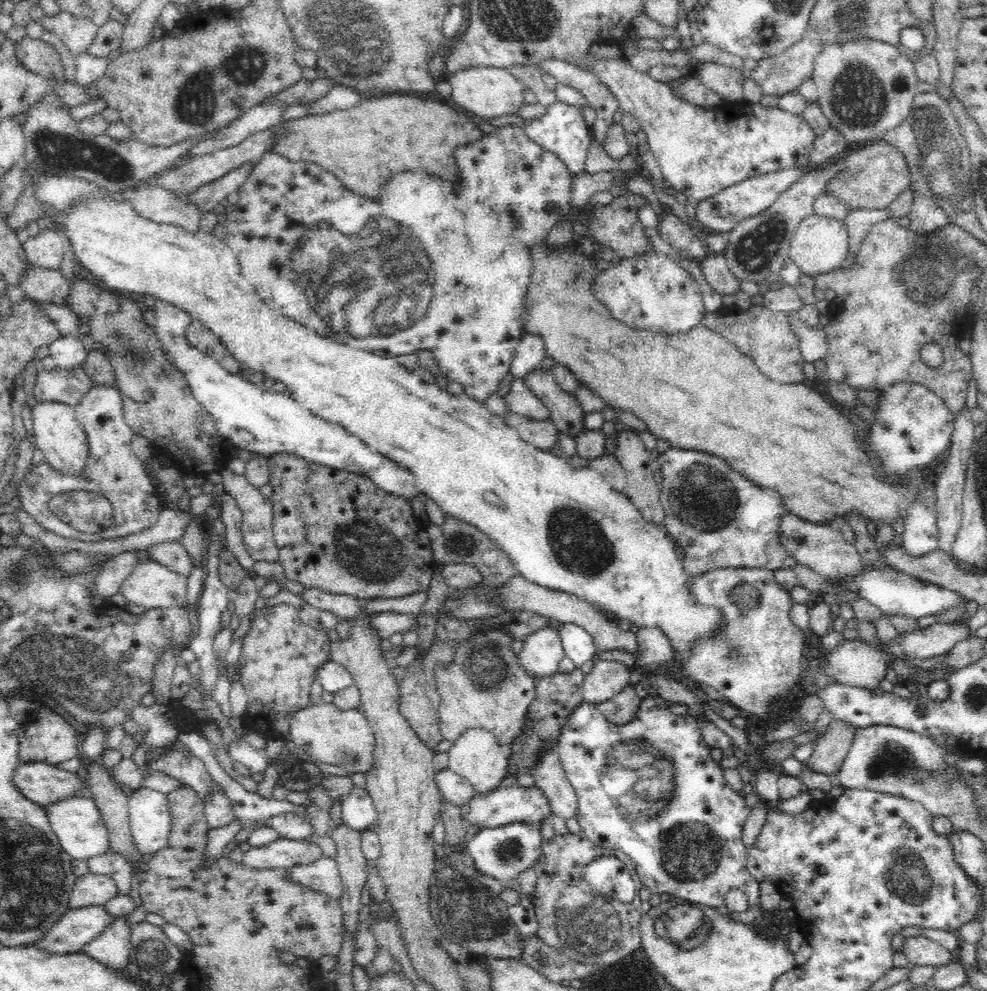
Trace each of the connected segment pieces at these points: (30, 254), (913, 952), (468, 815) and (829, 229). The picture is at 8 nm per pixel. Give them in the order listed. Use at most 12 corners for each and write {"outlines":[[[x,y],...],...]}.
{"outlines":[[[46,225],[23,247],[28,262],[58,269],[66,252],[58,229]],[[924,934],[906,938],[903,953],[914,966],[944,966],[955,954]],[[500,786],[474,795],[463,823],[540,827],[554,816],[537,786]],[[813,212],[792,234],[803,275],[838,269],[847,252],[842,219]]]}

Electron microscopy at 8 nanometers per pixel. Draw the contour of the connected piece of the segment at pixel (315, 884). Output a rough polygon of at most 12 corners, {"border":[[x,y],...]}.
{"border":[[320,857],[286,869],[288,879],[342,898],[337,862]]}

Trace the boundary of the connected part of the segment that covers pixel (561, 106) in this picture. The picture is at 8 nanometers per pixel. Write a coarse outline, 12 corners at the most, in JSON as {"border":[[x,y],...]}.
{"border":[[556,101],[522,126],[573,174],[585,172],[593,129],[584,105]]}

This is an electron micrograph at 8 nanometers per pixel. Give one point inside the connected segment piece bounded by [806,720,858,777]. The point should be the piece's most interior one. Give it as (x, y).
(830, 750)

